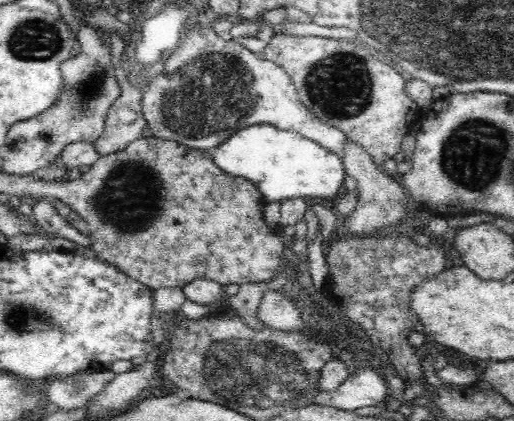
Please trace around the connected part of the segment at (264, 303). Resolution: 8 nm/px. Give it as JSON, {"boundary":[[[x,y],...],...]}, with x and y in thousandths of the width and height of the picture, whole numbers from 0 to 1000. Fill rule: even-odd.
{"boundary":[[[545,689],[512,696],[502,739],[502,755],[519,777],[566,786],[566,781],[601,781],[586,741],[568,710],[554,705]]]}

